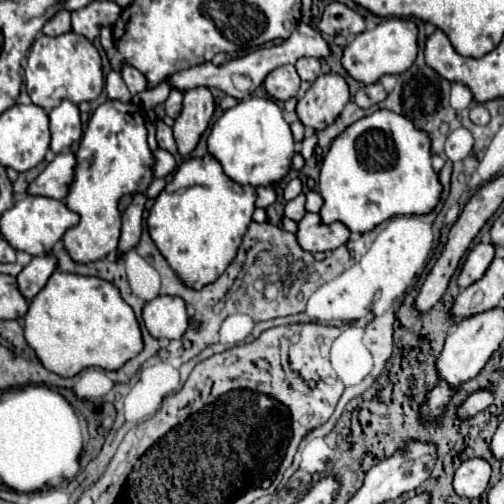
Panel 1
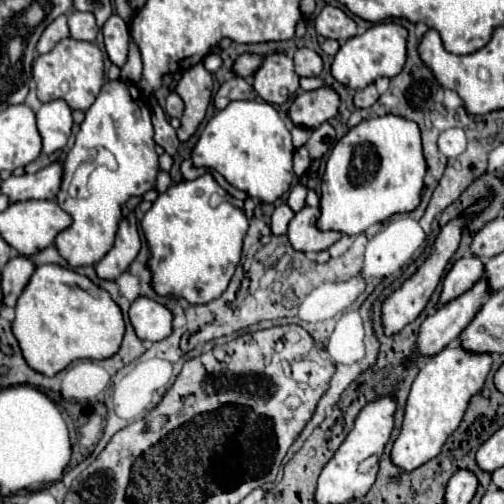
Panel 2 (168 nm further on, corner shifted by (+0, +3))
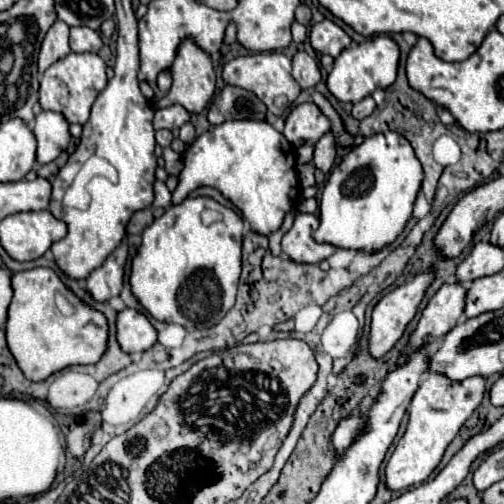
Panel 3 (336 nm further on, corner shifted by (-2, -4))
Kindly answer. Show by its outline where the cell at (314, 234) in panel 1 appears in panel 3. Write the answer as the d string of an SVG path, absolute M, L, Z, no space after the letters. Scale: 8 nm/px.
M296 214L294 216L294 224L292 228L284 234L282 238L282 250L284 254L294 260L294 262L300 262L300 264L318 264L322 260L326 260L328 256L332 256L336 252L336 248L332 244L320 244L312 238L312 232L318 228L318 218L314 214Z

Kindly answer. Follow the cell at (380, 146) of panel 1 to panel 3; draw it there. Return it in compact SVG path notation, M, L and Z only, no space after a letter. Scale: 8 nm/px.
M382 132L366 138L330 172L320 198L320 226L314 240L366 254L382 250L402 234L410 220L422 176L422 166L404 136Z

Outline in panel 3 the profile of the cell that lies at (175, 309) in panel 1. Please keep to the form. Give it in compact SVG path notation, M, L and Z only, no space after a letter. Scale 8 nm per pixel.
M130 308L116 314L116 340L126 354L146 352L156 344L156 338L158 332L144 314Z

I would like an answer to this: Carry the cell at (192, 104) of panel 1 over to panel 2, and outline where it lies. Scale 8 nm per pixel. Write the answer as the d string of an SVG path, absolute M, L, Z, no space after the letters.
M202 63L182 73L180 83L176 85L176 93L184 101L184 115L178 129L180 141L188 141L202 123L212 100L213 84L213 75L204 69Z

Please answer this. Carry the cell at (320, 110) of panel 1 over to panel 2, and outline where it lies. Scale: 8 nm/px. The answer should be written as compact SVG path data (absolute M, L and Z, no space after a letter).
M320 87L314 91L300 93L294 103L290 105L290 119L298 127L310 127L316 129L328 119L332 119L338 113L340 107L340 95L332 87Z

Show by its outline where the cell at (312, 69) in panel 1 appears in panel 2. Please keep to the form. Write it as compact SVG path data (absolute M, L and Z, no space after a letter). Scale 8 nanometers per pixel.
M298 49L294 53L294 67L300 77L318 77L322 73L322 59L312 49Z

